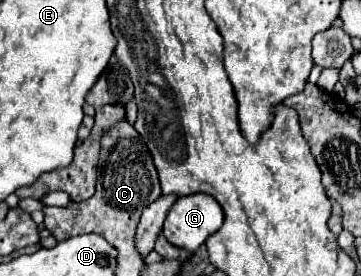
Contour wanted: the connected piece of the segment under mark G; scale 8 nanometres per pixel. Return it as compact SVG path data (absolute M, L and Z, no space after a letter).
M199 192L181 196L173 204L165 218L163 234L171 244L187 252L195 252L209 234L219 230L221 224L223 210L217 200L209 198L205 192Z

